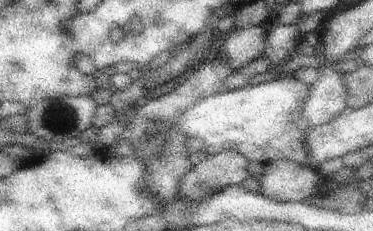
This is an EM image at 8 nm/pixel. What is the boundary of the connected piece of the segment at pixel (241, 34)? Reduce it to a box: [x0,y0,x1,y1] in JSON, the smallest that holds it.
[222,25,267,72]

